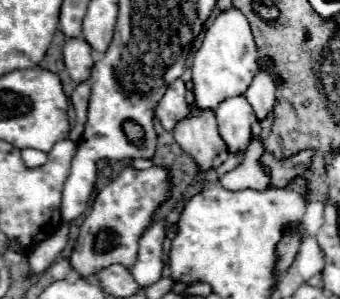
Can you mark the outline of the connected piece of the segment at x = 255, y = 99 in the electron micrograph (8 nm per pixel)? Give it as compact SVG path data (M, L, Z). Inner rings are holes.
M260 60L258 74L254 76L252 84L246 90L246 98L250 106L254 108L258 120L262 120L268 112L272 112L274 92L276 88L274 88L274 78L272 78L272 64L268 64L268 60Z

